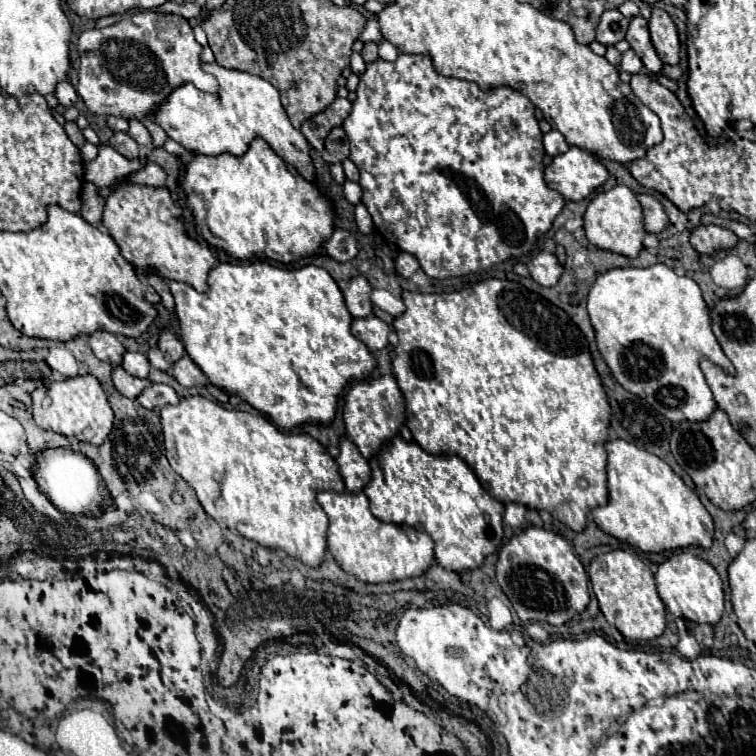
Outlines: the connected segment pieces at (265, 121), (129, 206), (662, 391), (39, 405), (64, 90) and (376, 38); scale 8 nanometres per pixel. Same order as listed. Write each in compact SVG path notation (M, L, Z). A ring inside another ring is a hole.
M203 64L203 68L217 78L221 96L201 92L193 84L175 88L169 100L165 100L165 104L161 104L155 114L155 122L167 132L167 136L179 142L189 152L209 156L217 156L223 152L243 156L253 138L263 138L307 182L313 182L315 166L311 160L309 142L305 140L301 130L291 126L287 112L281 106L277 88L249 72L227 70L219 64Z
M135 184L119 186L105 202L103 226L117 242L121 254L133 264L137 274L147 274L149 268L157 270L167 280L179 280L193 286L197 292L207 290L207 274L219 260L199 242L185 236L183 224L177 220L181 208L175 206L167 188L145 188Z
M653 264L647 268L613 268L597 276L587 298L587 310L597 334L599 352L625 390L641 396L651 408L661 412L671 422L705 422L711 418L717 402L705 382L705 374L701 372L699 362L701 358L707 358L727 374L735 374L735 368L723 354L711 330L709 306L705 304L701 288L695 280L677 276L665 264Z
M75 376L63 382L49 382L33 392L33 418L39 428L101 446L113 428L113 410L95 376Z
M69 82L59 84L59 86L57 86L55 96L57 96L57 100L59 100L59 102L61 102L65 108L75 106L75 102L77 102L77 92L75 92L75 88L73 88Z
M369 18L369 20L367 20L367 26L365 26L365 30L361 32L359 40L361 40L361 42L375 42L375 44L381 44L381 42L385 40L377 18Z

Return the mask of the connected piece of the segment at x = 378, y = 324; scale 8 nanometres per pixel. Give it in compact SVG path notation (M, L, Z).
M367 316L367 318L353 320L351 330L353 330L353 336L357 336L371 352L383 350L389 344L391 328L387 326L387 322L383 322L377 316Z

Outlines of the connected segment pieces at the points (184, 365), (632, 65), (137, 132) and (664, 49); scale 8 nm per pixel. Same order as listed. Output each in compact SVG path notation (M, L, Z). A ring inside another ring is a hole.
M185 354L181 360L173 364L169 374L181 384L181 386L201 386L207 382L203 370Z
M627 50L627 52L623 54L623 60L621 60L619 68L621 68L623 72L637 74L637 72L641 72L641 70L643 70L643 62L641 62L641 58L639 58L633 50Z
M131 120L129 122L129 132L127 132L131 138L135 138L135 141L141 147L147 147L149 149L154 149L153 141L150 133L146 127L139 122L139 120Z
M653 8L651 20L649 20L649 32L651 32L653 46L659 54L659 58L663 60L663 64L679 64L681 62L681 56L679 56L681 44L679 44L677 26L665 10Z

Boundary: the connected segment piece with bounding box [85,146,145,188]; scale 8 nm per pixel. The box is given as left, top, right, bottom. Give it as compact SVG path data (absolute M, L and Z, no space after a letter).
M101 146L99 156L93 162L85 164L85 180L103 188L103 186L115 184L115 180L119 180L143 166L145 166L143 158L129 160L129 158L121 156L117 150L113 150L111 146Z

